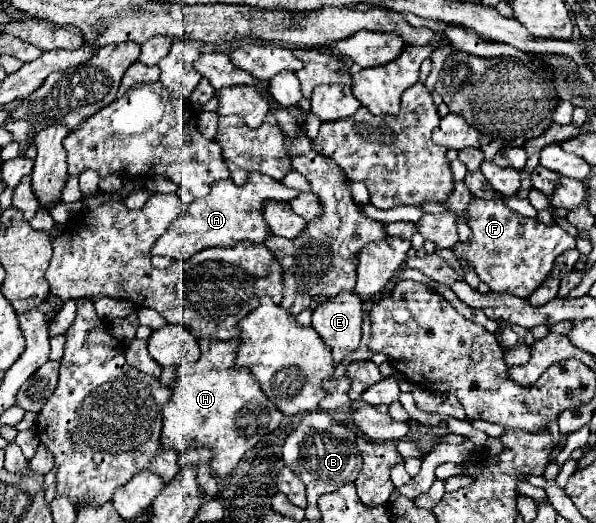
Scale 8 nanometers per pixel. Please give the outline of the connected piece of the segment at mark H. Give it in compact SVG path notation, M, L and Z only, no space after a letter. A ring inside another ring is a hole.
M199 338L201 358L189 366L179 366L171 385L171 402L163 406L163 446L183 452L195 446L209 446L215 452L211 468L217 476L227 476L237 462L263 436L273 432L283 414L269 404L259 382L245 368L235 366L235 340Z

